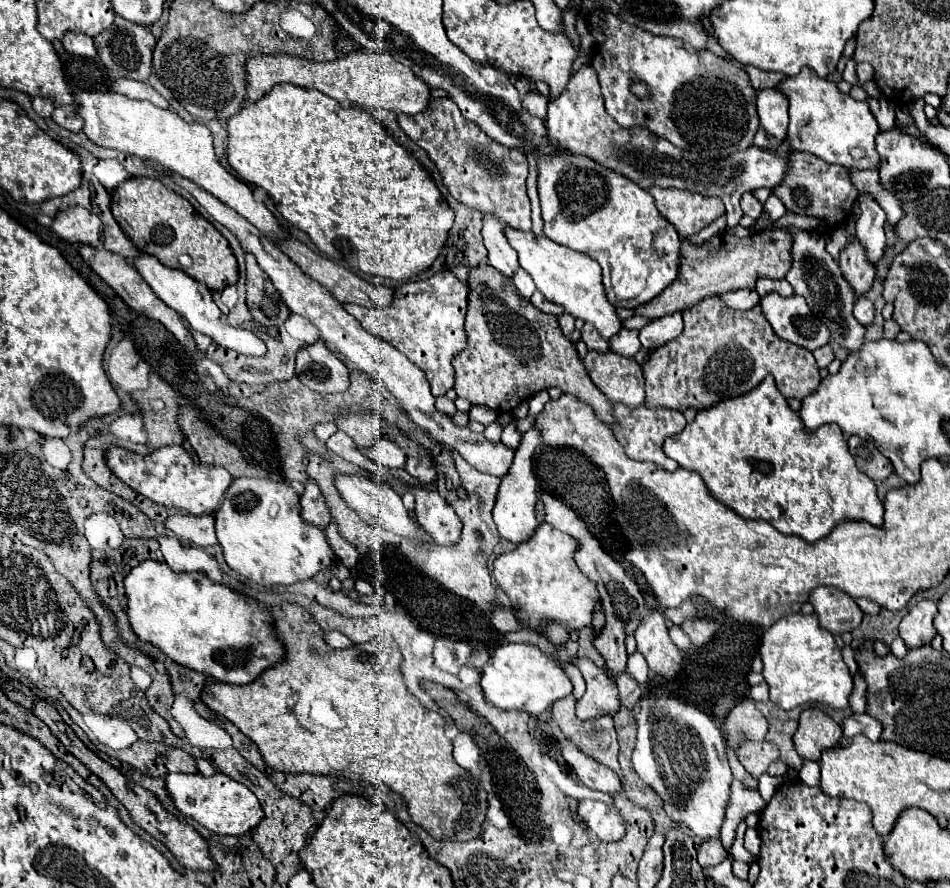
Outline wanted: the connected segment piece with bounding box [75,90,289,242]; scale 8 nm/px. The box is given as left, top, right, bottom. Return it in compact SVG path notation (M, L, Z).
M77 92L75 100L79 102L79 114L85 120L83 132L99 146L115 148L133 156L153 158L167 166L169 170L193 180L223 204L233 208L237 214L247 218L259 232L263 232L269 240L285 240L289 232L279 224L279 220L253 198L253 192L247 182L233 176L227 168L223 168L213 152L211 132L207 126L199 122L185 122L171 110L163 110L153 106L151 102L131 100L117 92Z

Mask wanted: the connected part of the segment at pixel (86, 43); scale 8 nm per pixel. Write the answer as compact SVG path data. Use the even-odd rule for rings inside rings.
M65 32L65 36L61 38L61 44L63 48L69 52L69 54L75 54L75 56L83 56L83 58L95 58L97 50L93 46L93 38L83 34L83 32Z

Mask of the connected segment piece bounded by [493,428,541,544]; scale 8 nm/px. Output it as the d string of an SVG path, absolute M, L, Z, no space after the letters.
M531 428L523 434L521 444L515 450L515 460L513 460L513 472L509 472L509 476L505 476L505 480L501 480L501 488L497 494L497 504L493 508L493 520L497 524L499 534L513 542L513 544L521 544L525 540L529 540L535 532L537 518L533 516L533 504L537 500L535 488L537 488L537 478L533 474L533 466L531 466L531 454L535 452L535 448L539 446L539 430Z

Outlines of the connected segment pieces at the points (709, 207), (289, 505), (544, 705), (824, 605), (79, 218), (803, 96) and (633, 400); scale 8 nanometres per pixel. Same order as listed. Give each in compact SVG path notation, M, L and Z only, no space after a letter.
M657 186L649 188L649 192L655 198L657 210L677 228L677 232L683 238L703 230L713 220L725 214L723 202L711 196L701 196L677 188L657 188Z
M237 478L217 508L215 520L217 540L229 568L261 586L309 580L335 560L325 532L301 518L299 494L285 480Z
M523 642L503 644L491 654L491 660L483 666L481 686L487 702L495 704L497 708L525 710L529 714L545 712L555 700L565 698L573 692L573 684L559 662L553 656L541 652L539 646Z
M817 588L809 602L819 616L821 628L831 634L843 634L857 628L863 620L863 610L857 606L855 598L839 588Z
M71 206L57 212L51 224L51 230L59 234L63 240L85 242L93 248L99 248L103 244L101 228L103 228L101 220L83 206Z
M803 68L797 76L779 84L789 96L789 132L787 140L793 150L811 152L817 158L855 170L879 168L879 154L875 150L875 136L881 132L867 102L857 102L843 94L837 84L819 78L811 68Z
M589 350L585 366L595 386L613 402L625 402L627 406L641 406L645 402L645 378L641 366L627 356L619 356L613 350L597 352Z

